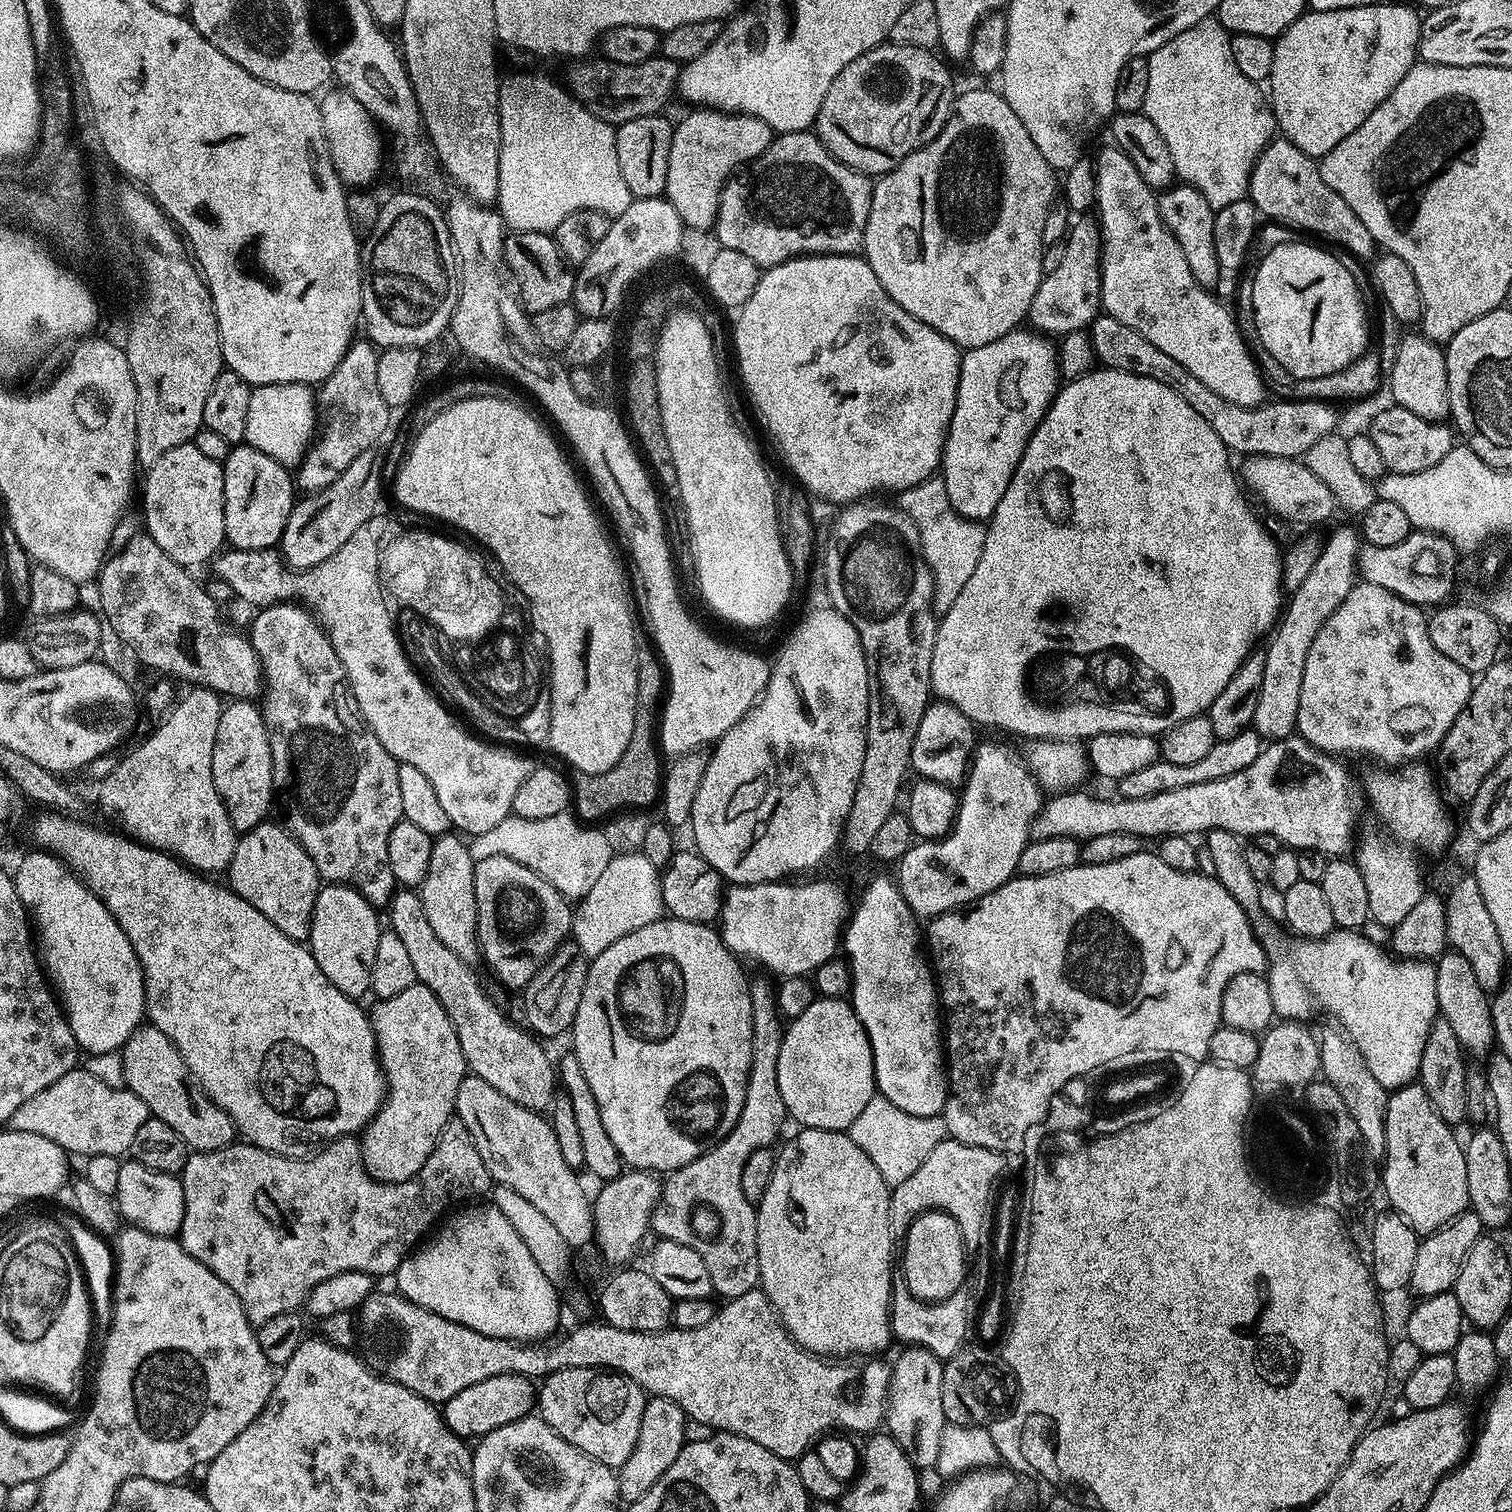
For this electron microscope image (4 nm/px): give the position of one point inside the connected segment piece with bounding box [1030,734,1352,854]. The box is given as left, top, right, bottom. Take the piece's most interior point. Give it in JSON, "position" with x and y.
{"position":[1292,790]}

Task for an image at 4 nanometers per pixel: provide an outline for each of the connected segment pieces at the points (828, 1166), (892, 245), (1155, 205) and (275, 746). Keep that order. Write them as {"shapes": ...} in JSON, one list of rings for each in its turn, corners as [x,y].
{"shapes":[[[[804,1128],[800,1133],[785,1146],[779,1149],[776,1157],[776,1165],[774,1166],[774,1178],[770,1178],[770,1186],[766,1186],[766,1194],[761,1198],[756,1208],[756,1249],[758,1250],[758,1266],[760,1267],[759,1287],[768,1296],[768,1301],[772,1304],[772,1309],[776,1311],[780,1318],[781,1324],[784,1325],[789,1336],[804,1349],[805,1352],[813,1353],[821,1358],[832,1358],[835,1352],[872,1352],[868,1354],[880,1354],[880,1351],[887,1346],[888,1340],[893,1339],[892,1321],[890,1319],[890,1309],[892,1307],[892,1286],[894,1277],[892,1277],[892,1235],[894,1229],[892,1226],[892,1202],[890,1199],[890,1189],[886,1181],[882,1178],[882,1174],[878,1174],[878,1166],[874,1166],[874,1162],[870,1162],[870,1158],[866,1158],[866,1154],[862,1154],[862,1150],[858,1150],[858,1146],[852,1140],[851,1135],[845,1134],[843,1131],[826,1132],[822,1128]]],[[[976,88],[973,92],[964,92],[955,97],[952,115],[949,116],[944,128],[930,143],[919,150],[911,152],[901,164],[892,172],[885,172],[875,181],[870,202],[870,214],[866,222],[863,255],[874,270],[878,282],[914,318],[918,318],[935,332],[942,333],[947,340],[952,341],[957,348],[967,350],[981,348],[998,338],[1002,338],[1010,331],[1019,329],[1020,323],[1025,323],[1028,311],[1032,309],[1032,299],[1038,290],[1042,279],[1040,258],[1046,247],[1043,242],[1043,223],[1046,221],[1047,211],[1058,196],[1058,180],[1054,177],[1052,165],[1042,158],[1038,146],[1034,146],[1034,138],[1022,126],[1022,118],[1014,114],[1014,110],[999,91],[987,92],[984,88]]],[[[1109,146],[1094,156],[1096,170],[1095,211],[1100,211],[1098,229],[1102,241],[1100,261],[1100,303],[1107,315],[1113,316],[1128,328],[1135,328],[1149,342],[1158,346],[1162,354],[1170,354],[1174,362],[1182,365],[1198,382],[1202,382],[1214,394],[1226,398],[1243,408],[1258,408],[1265,403],[1262,375],[1254,356],[1248,353],[1245,337],[1242,335],[1233,313],[1228,312],[1211,296],[1209,289],[1192,277],[1190,266],[1178,246],[1160,220],[1160,205],[1157,193],[1142,182],[1138,170],[1121,148]]],[[[277,602],[261,607],[257,612],[260,613],[252,620],[250,639],[254,650],[260,655],[264,687],[262,692],[262,701],[264,700],[262,715],[264,723],[268,725],[268,741],[270,742],[270,754],[272,755],[272,790],[278,804],[284,807],[285,818],[283,817],[283,819],[286,821],[286,827],[295,836],[297,842],[304,847],[306,854],[310,854],[310,858],[316,867],[317,877],[321,881],[330,884],[346,884],[363,894],[373,908],[383,909],[383,904],[385,907],[391,901],[398,888],[394,870],[390,868],[390,834],[404,815],[402,790],[398,790],[400,764],[386,750],[386,746],[382,746],[380,739],[372,733],[372,729],[365,724],[364,717],[360,715],[350,695],[350,689],[345,683],[346,677],[342,662],[332,644],[328,641],[328,635],[320,627],[317,617],[307,607],[296,602]]]]}

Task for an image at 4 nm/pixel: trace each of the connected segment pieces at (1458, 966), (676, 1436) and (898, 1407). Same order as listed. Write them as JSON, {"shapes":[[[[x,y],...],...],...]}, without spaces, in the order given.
{"shapes":[[[[1448,950],[1435,961],[1435,965],[1438,1012],[1450,1030],[1454,1030],[1458,1042],[1469,1053],[1484,1052],[1488,1047],[1493,1047],[1496,1027],[1492,1024],[1490,996],[1482,986],[1478,986],[1478,978],[1474,970],[1470,970],[1470,962],[1466,962],[1461,952]]],[[[652,1396],[645,1403],[642,1426],[638,1430],[638,1442],[634,1446],[630,1458],[626,1458],[624,1465],[618,1469],[618,1496],[621,1501],[631,1502],[642,1498],[642,1494],[646,1494],[646,1490],[650,1490],[650,1486],[654,1486],[654,1482],[658,1482],[658,1478],[662,1478],[662,1474],[666,1474],[666,1470],[670,1470],[670,1462],[674,1462],[674,1458],[678,1458],[678,1454],[686,1443],[684,1423],[686,1423],[684,1411],[672,1400],[667,1400],[665,1396]]],[[[908,1346],[903,1349],[904,1353],[896,1360],[896,1365],[891,1365],[890,1371],[892,1381],[888,1383],[888,1402],[886,1405],[886,1432],[893,1436],[902,1446],[905,1452],[909,1453],[912,1463],[917,1469],[930,1470],[937,1467],[937,1460],[941,1455],[940,1439],[946,1427],[944,1411],[942,1410],[942,1378],[944,1377],[944,1364],[937,1359],[933,1352],[927,1352],[925,1348]]]]}

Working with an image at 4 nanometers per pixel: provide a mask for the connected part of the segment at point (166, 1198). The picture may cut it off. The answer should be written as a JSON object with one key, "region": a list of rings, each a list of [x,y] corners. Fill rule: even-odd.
{"region":[[[135,1162],[121,1163],[114,1200],[120,1216],[129,1225],[155,1236],[175,1237],[179,1233],[180,1223],[184,1217],[184,1186],[179,1175],[155,1172]]]}

